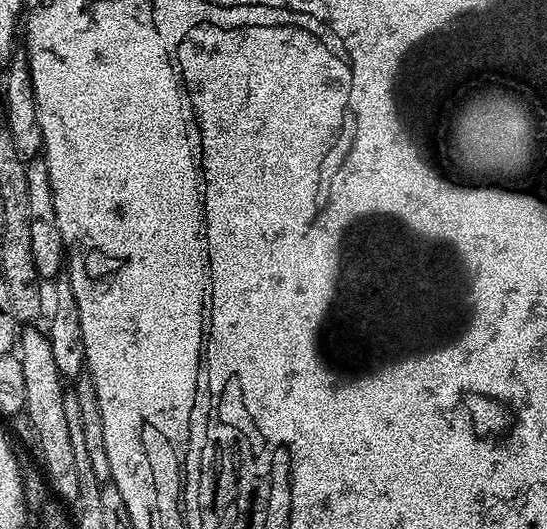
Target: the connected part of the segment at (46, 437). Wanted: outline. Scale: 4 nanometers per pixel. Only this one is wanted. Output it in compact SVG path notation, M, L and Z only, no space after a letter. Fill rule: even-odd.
M27 324L17 334L17 357L25 372L25 418L31 421L35 429L35 438L39 441L39 454L42 469L50 483L52 491L60 499L72 500L77 496L78 478L76 461L73 460L72 441L69 440L68 422L65 421L62 403L65 380L57 372L53 361L53 348L42 329L34 330L34 325Z

